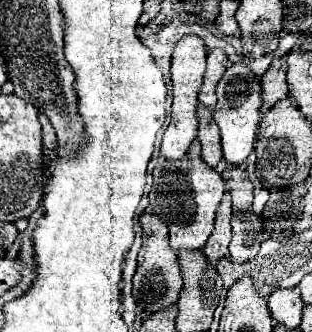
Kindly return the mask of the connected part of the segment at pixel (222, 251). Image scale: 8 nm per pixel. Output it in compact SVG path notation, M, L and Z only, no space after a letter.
M225 194L219 208L217 208L217 216L215 216L215 230L209 236L203 252L209 264L217 264L225 254L227 254L227 246L231 242L231 222L233 212L231 212L231 196Z

